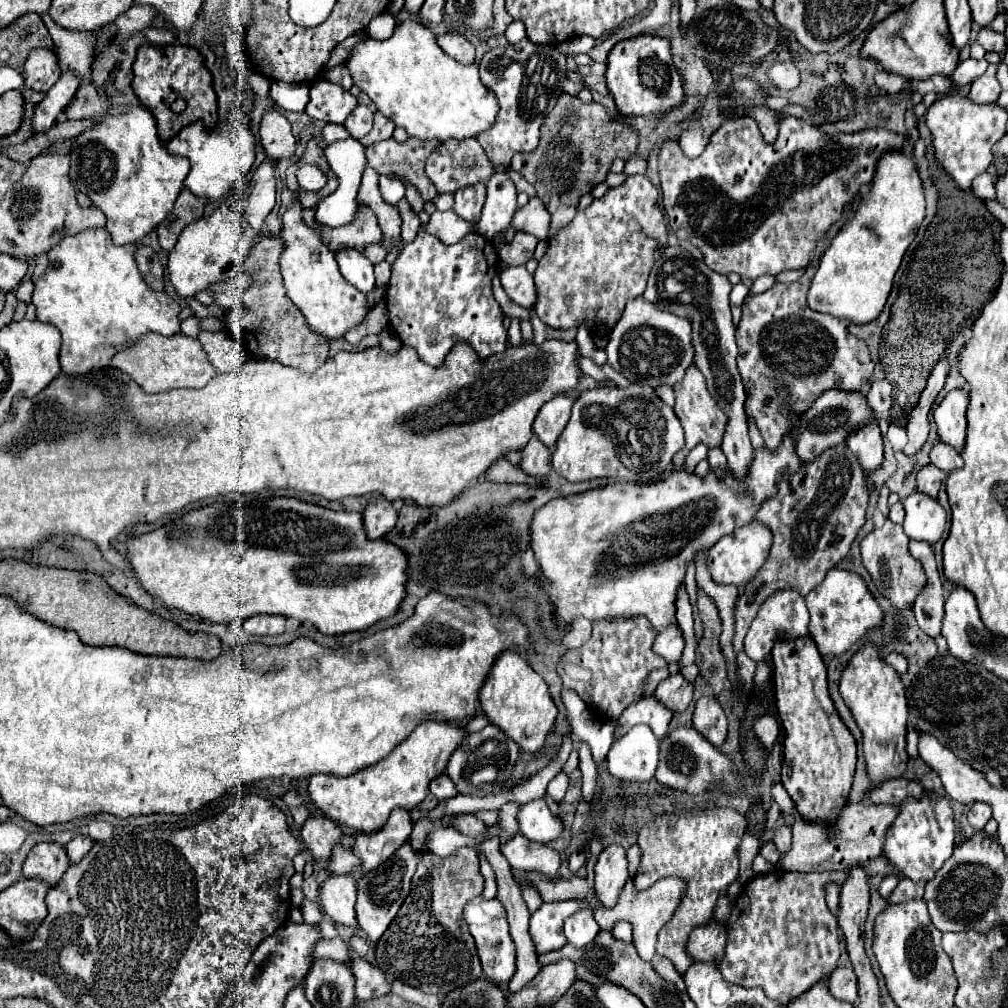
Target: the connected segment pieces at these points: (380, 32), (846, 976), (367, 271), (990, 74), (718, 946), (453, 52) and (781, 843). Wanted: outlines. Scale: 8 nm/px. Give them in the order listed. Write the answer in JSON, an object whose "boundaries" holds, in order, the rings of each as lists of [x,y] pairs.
{"boundaries":[[[[386,11],[386,13],[382,13],[380,17],[376,17],[376,19],[372,21],[372,25],[368,25],[368,35],[370,35],[372,39],[376,39],[376,41],[384,41],[384,39],[392,37],[394,27],[396,27],[396,21],[394,21],[394,17]]],[[[850,965],[838,967],[830,979],[828,979],[828,989],[838,1001],[854,1003],[858,997],[858,987],[856,987],[856,975]]],[[[336,249],[334,251],[336,263],[340,267],[340,273],[344,275],[344,279],[354,285],[356,289],[360,289],[362,293],[372,291],[374,287],[374,271],[372,271],[372,263],[356,249]]],[[[988,65],[986,73],[972,81],[968,97],[976,103],[994,103],[1000,95],[1000,83],[996,79],[996,69],[998,65]]],[[[710,921],[708,925],[702,925],[688,935],[688,955],[694,963],[720,959],[724,953],[724,945],[726,929],[716,921]]],[[[444,33],[438,37],[438,45],[444,49],[446,55],[450,55],[452,59],[460,61],[460,63],[474,63],[474,55],[476,55],[476,49],[474,45],[460,33]]],[[[782,825],[780,829],[774,831],[772,843],[778,847],[778,851],[788,851],[788,849],[790,849],[790,837],[792,837],[790,827],[788,827],[788,825]]]]}

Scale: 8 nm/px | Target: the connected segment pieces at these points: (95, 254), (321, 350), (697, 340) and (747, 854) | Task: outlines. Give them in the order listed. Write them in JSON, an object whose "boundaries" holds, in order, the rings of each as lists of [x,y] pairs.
{"boundaries":[[[[104,227],[86,229],[76,235],[64,237],[56,247],[52,247],[48,251],[48,261],[50,261],[48,271],[34,285],[32,303],[36,305],[38,321],[54,325],[62,335],[60,365],[64,373],[84,375],[90,369],[106,367],[122,347],[130,345],[144,333],[150,331],[160,335],[180,333],[178,321],[180,307],[166,293],[156,293],[144,283],[136,263],[136,243],[116,245]]],[[[260,233],[258,243],[250,249],[246,259],[246,269],[252,283],[244,295],[238,297],[238,305],[226,311],[222,325],[230,337],[246,343],[250,357],[280,361],[304,371],[314,371],[328,361],[330,345],[326,339],[308,329],[300,309],[296,309],[296,305],[292,305],[292,301],[286,297],[278,265],[280,253],[284,253],[284,241],[280,241],[280,235]]],[[[668,245],[662,253],[662,257],[656,261],[648,287],[644,291],[644,299],[652,301],[656,307],[664,311],[672,311],[680,317],[686,317],[692,323],[692,343],[696,349],[694,363],[704,373],[708,391],[716,401],[720,403],[720,409],[728,415],[728,425],[722,437],[722,453],[728,459],[728,467],[736,477],[744,477],[746,469],[752,461],[754,449],[748,437],[748,427],[746,427],[746,391],[742,385],[742,377],[736,369],[736,339],[734,339],[734,325],[732,325],[732,315],[730,315],[730,281],[728,277],[708,269],[702,261],[698,261],[690,251],[682,249],[680,245]]],[[[746,831],[742,837],[742,843],[740,843],[740,883],[742,885],[746,885],[746,881],[750,881],[754,877],[750,865],[758,851],[760,851],[758,839],[750,831]]]]}

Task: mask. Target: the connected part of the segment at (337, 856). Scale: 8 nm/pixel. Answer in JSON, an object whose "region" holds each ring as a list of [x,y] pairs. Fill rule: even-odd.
{"region":[[[338,845],[336,851],[332,853],[332,865],[330,865],[332,873],[354,873],[358,869],[358,865],[360,865],[360,861],[358,861],[358,857],[352,857],[352,849]]]}

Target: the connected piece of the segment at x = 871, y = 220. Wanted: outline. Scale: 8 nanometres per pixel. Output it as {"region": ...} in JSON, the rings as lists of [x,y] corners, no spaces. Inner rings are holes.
{"region":[[[884,153],[872,189],[824,251],[808,289],[808,305],[854,325],[872,323],[886,305],[894,275],[924,219],[924,191],[912,157]]]}

